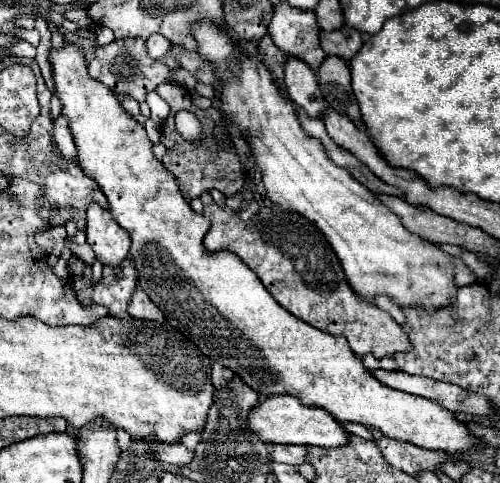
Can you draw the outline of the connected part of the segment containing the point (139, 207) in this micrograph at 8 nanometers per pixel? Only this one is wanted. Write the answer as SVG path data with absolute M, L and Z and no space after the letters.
M63 46L61 50L51 50L53 64L53 80L55 92L61 100L61 114L69 118L69 128L77 144L79 164L85 174L91 176L101 190L105 192L111 216L115 222L125 228L131 236L131 260L137 268L137 284L147 292L153 304L165 314L167 322L187 334L187 338L203 350L211 360L233 370L241 380L251 386L261 396L277 396L289 394L299 398L305 406L319 406L329 410L339 422L359 422L367 428L375 428L385 436L395 440L405 440L425 450L443 450L447 454L463 454L467 450L479 448L479 438L475 438L463 422L457 420L455 414L443 410L443 406L419 398L409 396L405 392L397 392L381 384L361 362L361 358L349 348L349 342L343 336L331 336L327 332L315 330L305 322L299 322L293 314L287 314L283 306L279 306L255 274L229 250L207 252L203 248L203 236L209 230L209 218L191 210L189 202L181 198L177 188L177 180L163 170L163 164L151 152L151 140L145 134L145 128L129 116L115 94L93 80L87 74L87 64L83 60L83 52L75 46Z

